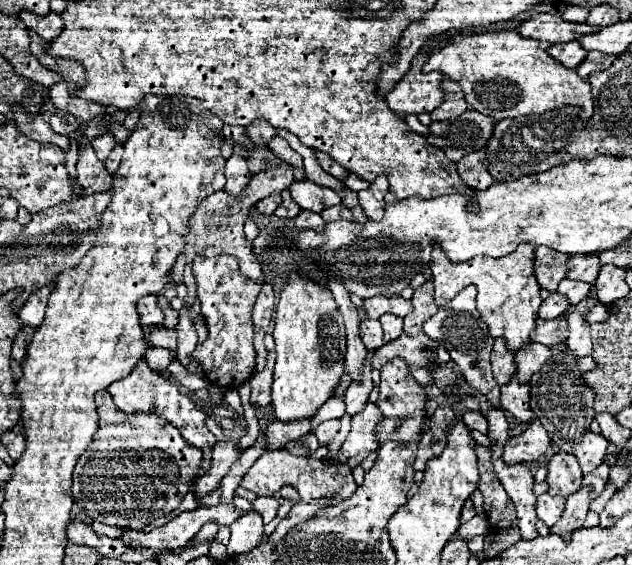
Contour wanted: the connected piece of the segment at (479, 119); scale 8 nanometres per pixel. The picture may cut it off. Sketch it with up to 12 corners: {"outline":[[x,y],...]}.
{"outline":[[475,109],[431,123],[427,141],[459,161],[493,135],[495,119]]}

